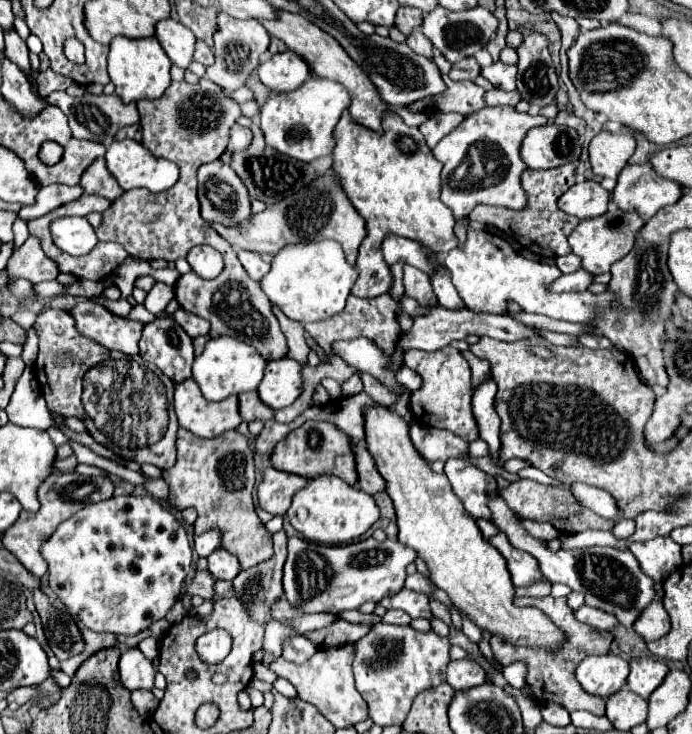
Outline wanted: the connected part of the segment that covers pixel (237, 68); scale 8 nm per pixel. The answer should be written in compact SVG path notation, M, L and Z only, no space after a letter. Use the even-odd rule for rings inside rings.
M219 13L217 15L217 31L213 35L213 53L215 53L215 63L207 67L205 77L215 81L219 87L227 89L227 91L235 91L239 87L245 85L247 77L251 75L253 69L257 69L261 55L269 49L269 33L265 31L265 27L255 21L255 19L233 19L227 13Z

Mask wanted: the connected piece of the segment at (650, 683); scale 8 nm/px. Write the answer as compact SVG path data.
M639 657L631 659L631 673L627 677L627 685L633 693L641 695L643 699L649 699L649 695L661 685L665 675L669 673L669 667L661 659L653 657Z

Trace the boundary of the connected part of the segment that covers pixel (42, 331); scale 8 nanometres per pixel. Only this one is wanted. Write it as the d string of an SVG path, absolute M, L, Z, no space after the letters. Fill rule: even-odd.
M61 309L41 311L37 315L33 329L39 335L39 355L33 365L33 375L37 375L37 381L41 383L41 393L47 401L47 407L51 411L61 413L63 417L79 417L87 429L95 427L81 403L81 391L83 391L81 383L83 383L85 371L97 365L99 361L107 359L109 351L103 347L97 347L97 343L89 343L89 339L85 339L83 335L77 335L73 327L73 317ZM59 405L63 405L63 409Z

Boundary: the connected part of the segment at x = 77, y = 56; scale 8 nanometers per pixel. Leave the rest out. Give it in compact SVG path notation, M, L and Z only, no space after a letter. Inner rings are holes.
M67 39L64 43L64 53L75 64L81 65L85 62L85 49L78 39Z

